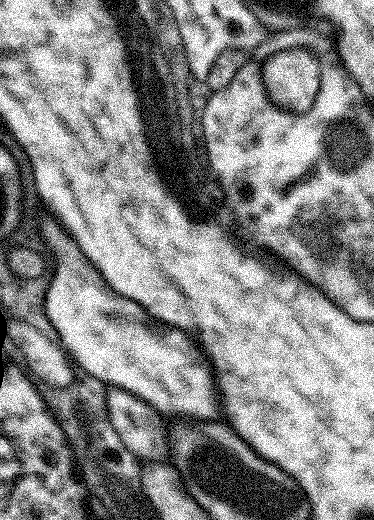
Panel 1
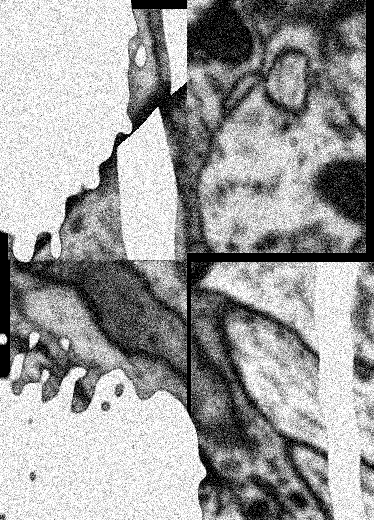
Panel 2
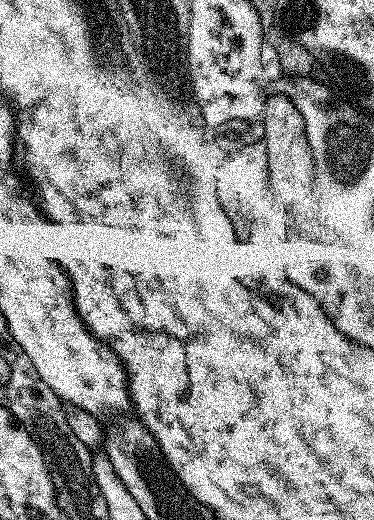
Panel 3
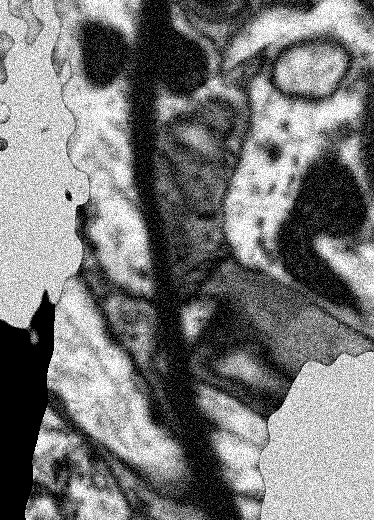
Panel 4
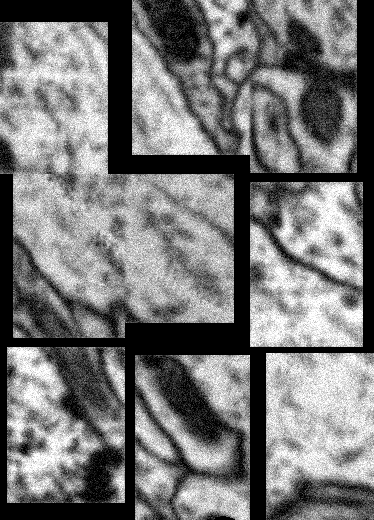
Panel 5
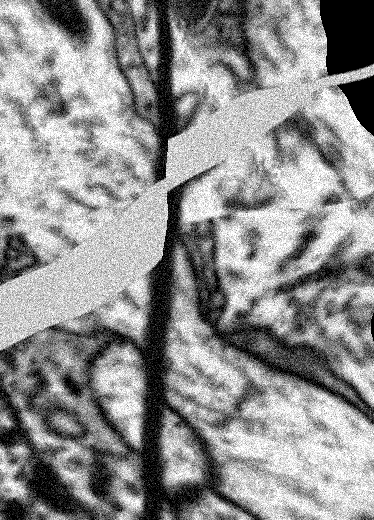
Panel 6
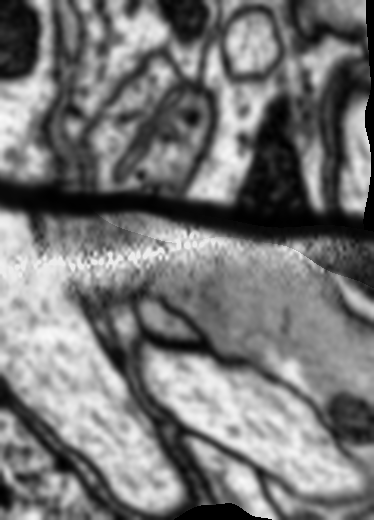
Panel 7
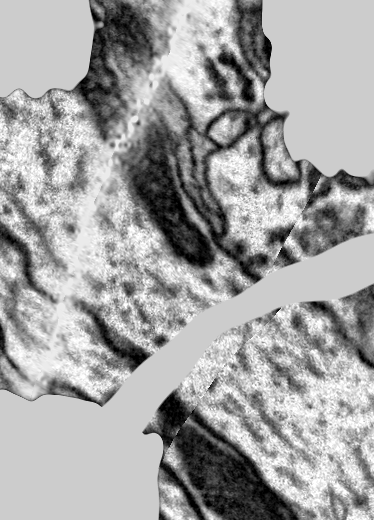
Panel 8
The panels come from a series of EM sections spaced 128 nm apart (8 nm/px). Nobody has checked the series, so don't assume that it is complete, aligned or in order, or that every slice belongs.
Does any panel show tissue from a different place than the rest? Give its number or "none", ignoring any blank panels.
none

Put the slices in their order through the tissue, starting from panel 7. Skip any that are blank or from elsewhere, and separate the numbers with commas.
7, 4, 2, 6, 1, 8, 3, 5

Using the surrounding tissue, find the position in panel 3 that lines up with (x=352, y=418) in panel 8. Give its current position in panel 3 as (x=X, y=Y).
(x=321, y=415)

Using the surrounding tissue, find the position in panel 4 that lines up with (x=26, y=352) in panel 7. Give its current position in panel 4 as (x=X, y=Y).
(x=72, y=383)

